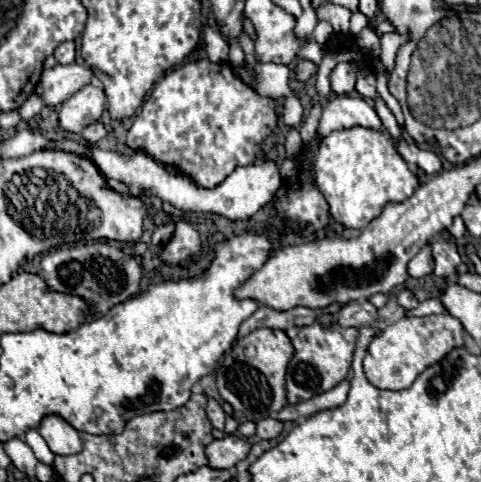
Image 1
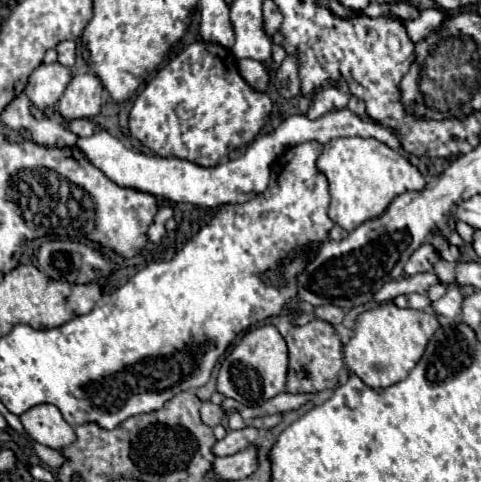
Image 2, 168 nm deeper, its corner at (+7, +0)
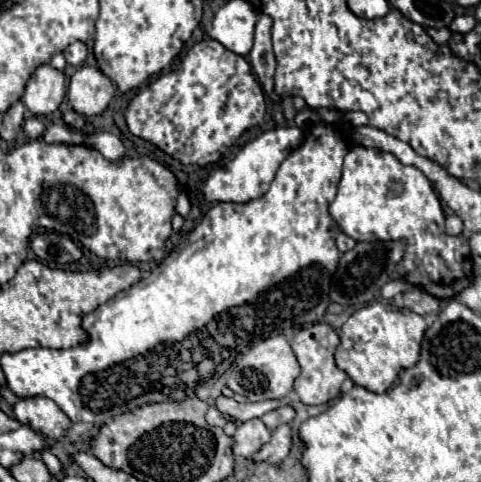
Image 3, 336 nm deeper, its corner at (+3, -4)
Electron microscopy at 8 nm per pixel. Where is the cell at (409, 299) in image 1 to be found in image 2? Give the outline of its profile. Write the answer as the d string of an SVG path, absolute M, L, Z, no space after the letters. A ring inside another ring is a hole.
M407 294L407 296L397 296L393 300L399 308L413 308L413 310L427 310L431 306L431 300L425 294Z

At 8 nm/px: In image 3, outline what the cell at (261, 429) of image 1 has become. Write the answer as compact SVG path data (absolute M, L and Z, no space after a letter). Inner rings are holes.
M281 406L281 408L277 408L277 410L273 410L273 412L265 414L265 416L261 416L261 420L265 422L265 426L269 430L275 430L281 424L289 424L293 420L293 416L295 416L295 410L291 406Z

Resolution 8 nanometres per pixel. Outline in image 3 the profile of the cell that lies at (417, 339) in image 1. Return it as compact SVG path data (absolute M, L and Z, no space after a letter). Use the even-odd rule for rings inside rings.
M373 302L357 310L341 328L341 344L335 352L335 362L347 376L371 392L385 392L397 380L399 370L413 368L419 362L421 342L427 330L423 316L393 304Z

